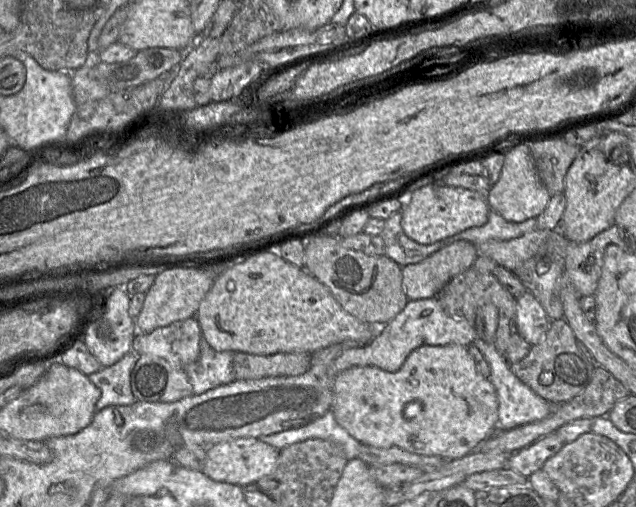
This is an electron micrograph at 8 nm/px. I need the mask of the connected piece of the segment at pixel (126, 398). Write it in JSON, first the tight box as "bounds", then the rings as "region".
{"bounds":[88,351,137,413],"region":[[[130,351],[116,364],[102,367],[88,376],[89,380],[101,391],[101,396],[95,405],[95,413],[108,406],[129,406],[137,401],[130,386],[131,371],[137,359],[137,353]]]}

